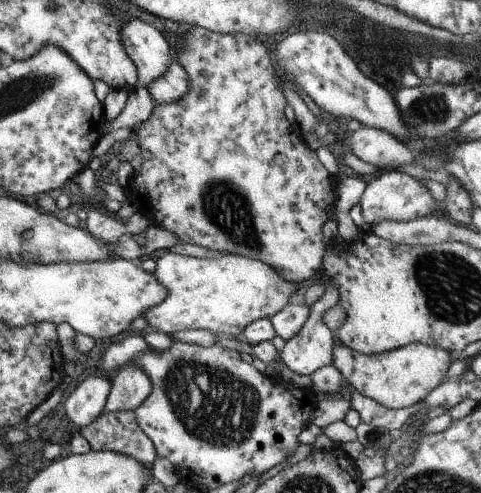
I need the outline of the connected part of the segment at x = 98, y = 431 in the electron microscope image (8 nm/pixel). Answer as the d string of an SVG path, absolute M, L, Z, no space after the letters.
M103 412L93 424L79 428L79 435L87 440L91 451L113 451L138 460L146 469L151 470L156 458L153 444L135 424L135 413Z

